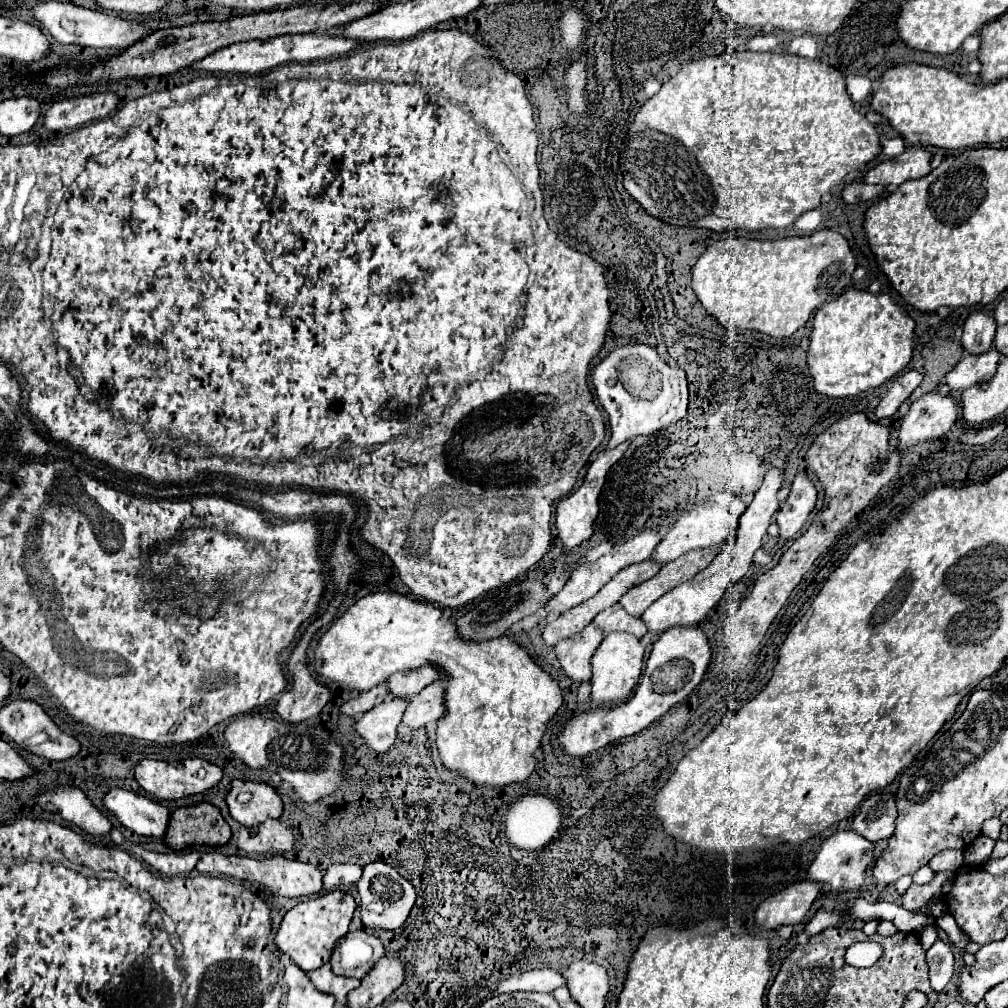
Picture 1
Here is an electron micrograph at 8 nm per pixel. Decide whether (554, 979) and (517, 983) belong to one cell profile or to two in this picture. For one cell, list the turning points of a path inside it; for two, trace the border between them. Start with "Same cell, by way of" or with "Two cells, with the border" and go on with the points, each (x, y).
Same cell, by way of (535, 980)

